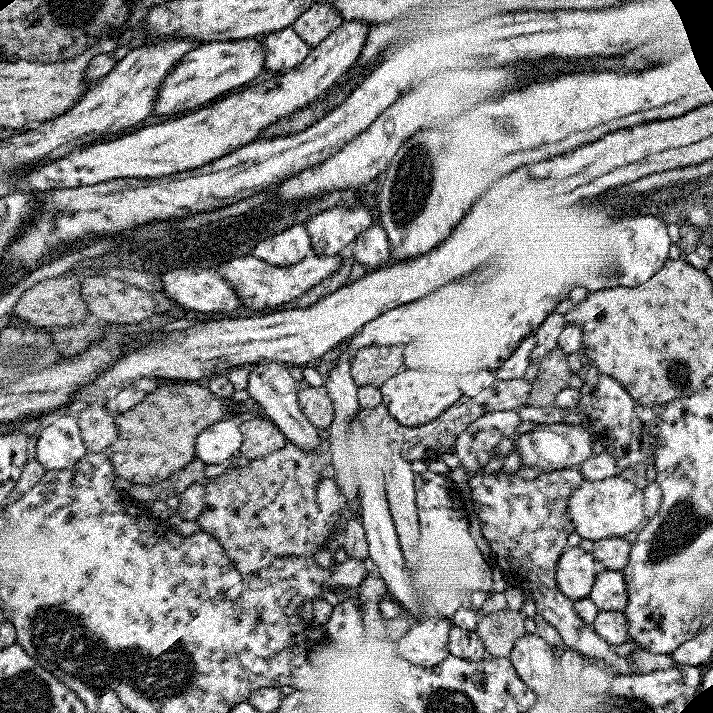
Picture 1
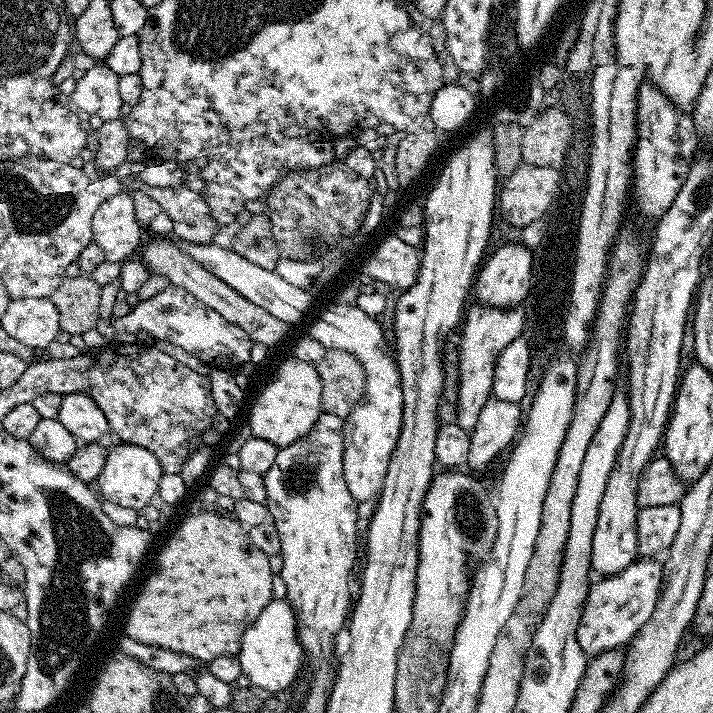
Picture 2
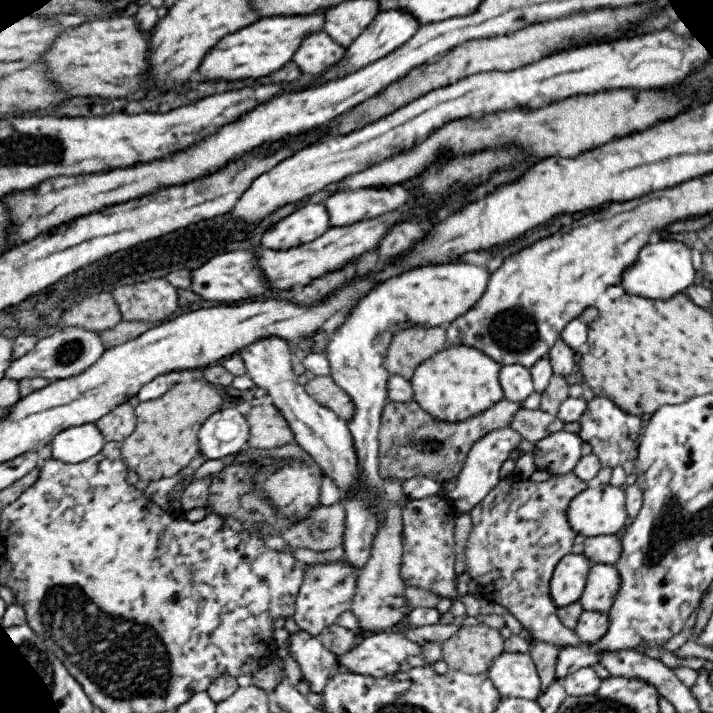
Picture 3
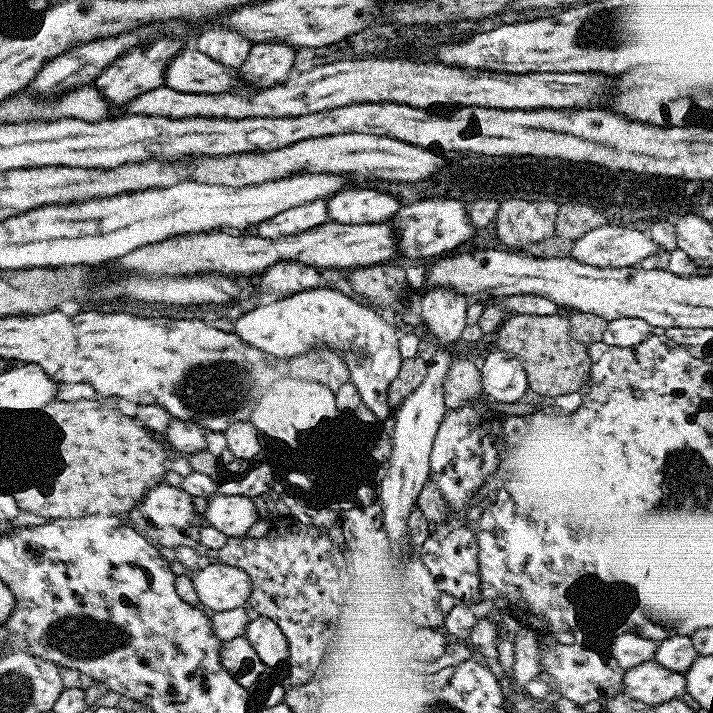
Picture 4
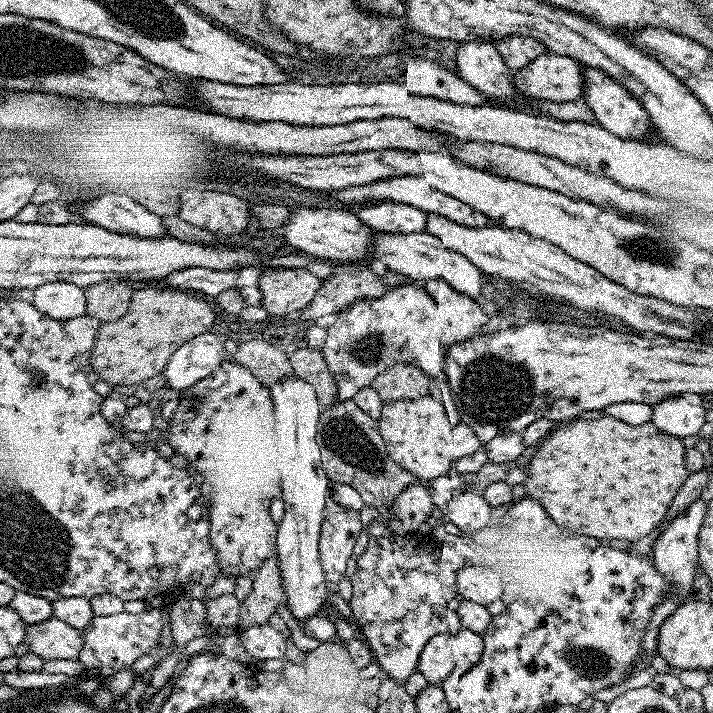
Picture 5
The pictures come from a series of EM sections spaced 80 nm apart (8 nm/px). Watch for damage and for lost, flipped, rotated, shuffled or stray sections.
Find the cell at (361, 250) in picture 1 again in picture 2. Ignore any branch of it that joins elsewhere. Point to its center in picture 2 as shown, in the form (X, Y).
(452, 445)

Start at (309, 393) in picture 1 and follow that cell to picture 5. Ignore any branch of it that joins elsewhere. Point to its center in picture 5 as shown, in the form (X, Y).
(308, 364)

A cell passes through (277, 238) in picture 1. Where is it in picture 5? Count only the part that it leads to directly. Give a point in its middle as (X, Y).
(388, 217)

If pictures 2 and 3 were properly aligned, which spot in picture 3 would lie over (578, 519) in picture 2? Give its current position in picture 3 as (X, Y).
(380, 82)

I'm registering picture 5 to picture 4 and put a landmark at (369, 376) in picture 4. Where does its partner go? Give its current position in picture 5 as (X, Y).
(354, 374)

